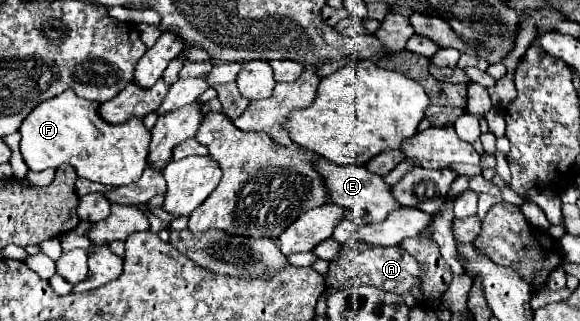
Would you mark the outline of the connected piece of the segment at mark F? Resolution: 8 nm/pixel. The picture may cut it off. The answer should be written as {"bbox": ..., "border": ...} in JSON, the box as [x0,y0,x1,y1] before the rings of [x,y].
{"bbox":[20,90,150,186],"border":[[[72,90],[62,92],[54,100],[38,104],[20,126],[20,152],[26,166],[34,172],[70,164],[80,178],[106,186],[124,186],[136,182],[148,158],[150,132],[140,118],[124,124],[108,124],[100,118],[96,102],[78,98]]]}

